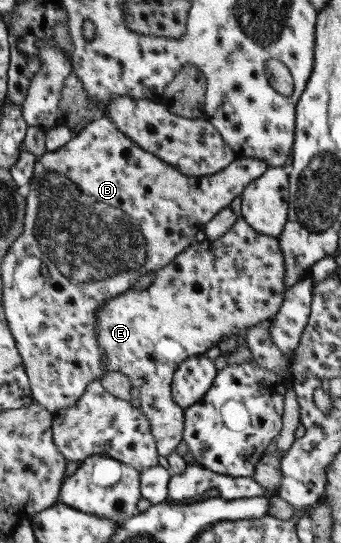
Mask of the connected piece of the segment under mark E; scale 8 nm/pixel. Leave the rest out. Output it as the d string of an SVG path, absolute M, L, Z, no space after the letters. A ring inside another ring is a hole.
M240 217L218 240L206 238L193 243L164 268L155 271L152 285L143 291L134 289L104 300L96 311L96 340L104 350L107 372L121 370L132 386L140 390L141 408L150 424L157 444L157 453L167 457L182 442L184 411L174 402L171 382L178 365L187 359L204 355L224 337L242 340L250 327L271 322L284 300L285 260L278 238L256 232Z

